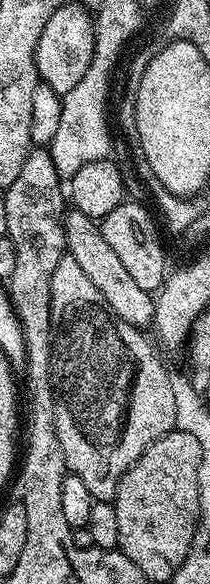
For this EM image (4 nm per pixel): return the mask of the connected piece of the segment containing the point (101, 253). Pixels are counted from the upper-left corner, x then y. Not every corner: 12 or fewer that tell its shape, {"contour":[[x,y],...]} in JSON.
{"contour":[[64,216],[67,253],[126,324],[148,328],[155,297],[130,277],[97,219]]}

